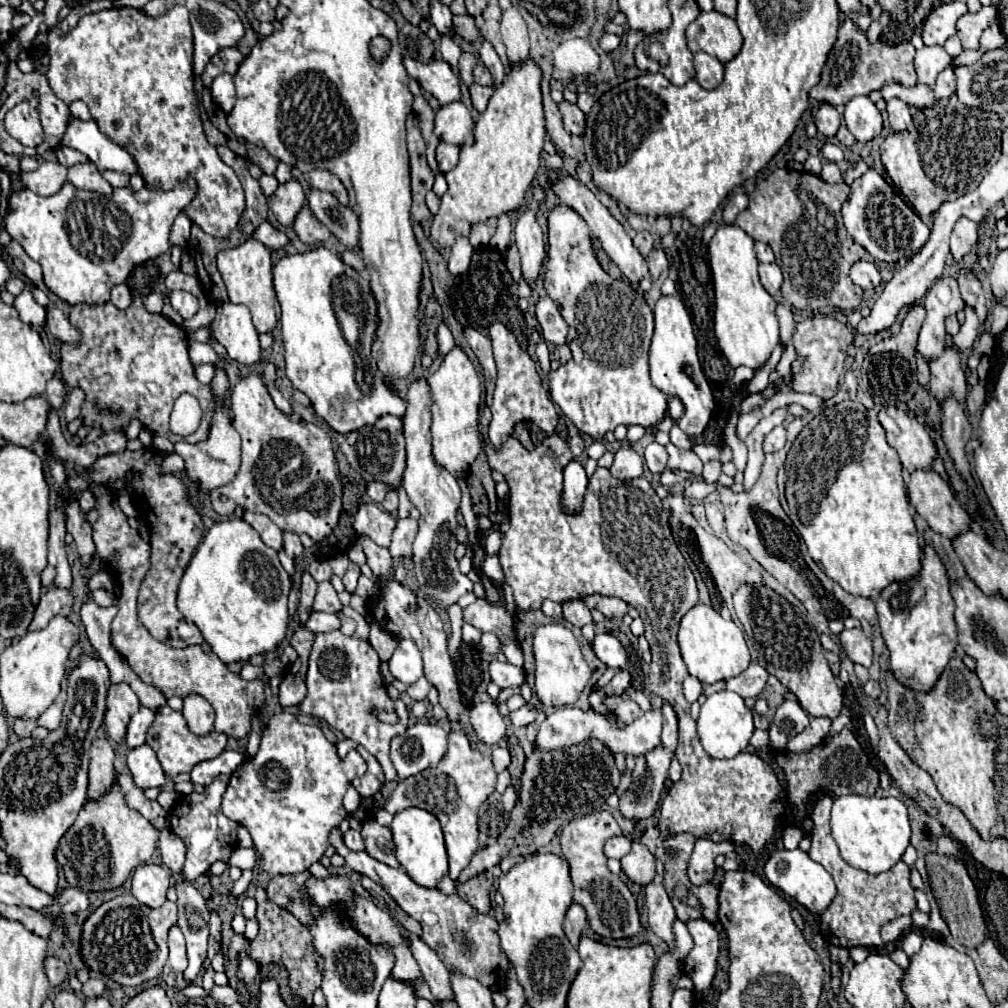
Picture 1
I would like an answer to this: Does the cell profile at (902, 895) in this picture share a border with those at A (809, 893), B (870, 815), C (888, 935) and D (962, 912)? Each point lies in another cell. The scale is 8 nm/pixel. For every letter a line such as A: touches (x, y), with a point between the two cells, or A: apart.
A: touches (832, 878)
B: touches (840, 853)
C: touches (886, 922)
D: apart

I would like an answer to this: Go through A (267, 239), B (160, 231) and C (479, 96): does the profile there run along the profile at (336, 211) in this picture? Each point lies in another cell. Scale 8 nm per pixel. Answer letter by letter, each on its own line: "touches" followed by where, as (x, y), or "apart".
A: apart
B: apart
C: apart

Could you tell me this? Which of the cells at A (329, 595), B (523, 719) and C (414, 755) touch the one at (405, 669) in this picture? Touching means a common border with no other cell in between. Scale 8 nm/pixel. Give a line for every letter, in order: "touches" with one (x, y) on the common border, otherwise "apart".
A: apart
B: apart
C: apart

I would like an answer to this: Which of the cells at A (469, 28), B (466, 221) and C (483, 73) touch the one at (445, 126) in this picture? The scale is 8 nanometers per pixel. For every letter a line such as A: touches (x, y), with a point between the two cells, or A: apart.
A: apart
B: touches (473, 136)
C: apart

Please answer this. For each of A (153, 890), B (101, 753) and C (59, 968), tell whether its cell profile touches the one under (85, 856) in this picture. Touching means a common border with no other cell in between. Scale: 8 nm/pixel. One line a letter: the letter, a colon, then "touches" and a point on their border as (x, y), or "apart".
A: touches (138, 867)
B: touches (104, 793)
C: apart

